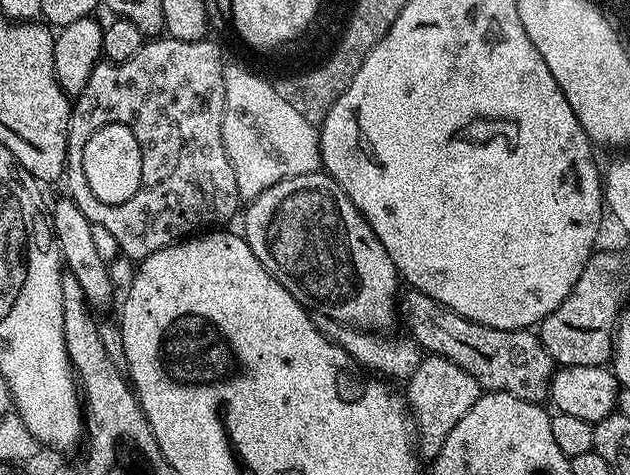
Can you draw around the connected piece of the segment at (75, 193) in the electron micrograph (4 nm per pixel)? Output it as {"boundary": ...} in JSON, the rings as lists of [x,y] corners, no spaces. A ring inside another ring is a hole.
{"boundary":[[[154,36],[143,41],[140,52],[136,52],[123,62],[100,60],[96,68],[92,68],[92,76],[88,76],[88,84],[84,92],[80,92],[72,102],[70,123],[68,124],[68,152],[66,153],[66,174],[70,178],[68,197],[78,205],[80,212],[88,216],[88,220],[103,228],[108,228],[116,238],[120,251],[135,264],[142,262],[152,252],[173,242],[185,240],[207,228],[222,228],[226,221],[238,210],[240,199],[236,188],[236,172],[232,172],[232,164],[228,160],[228,152],[224,148],[222,125],[224,124],[224,72],[226,66],[222,62],[222,50],[211,40],[189,42],[176,40],[169,36]]]}

